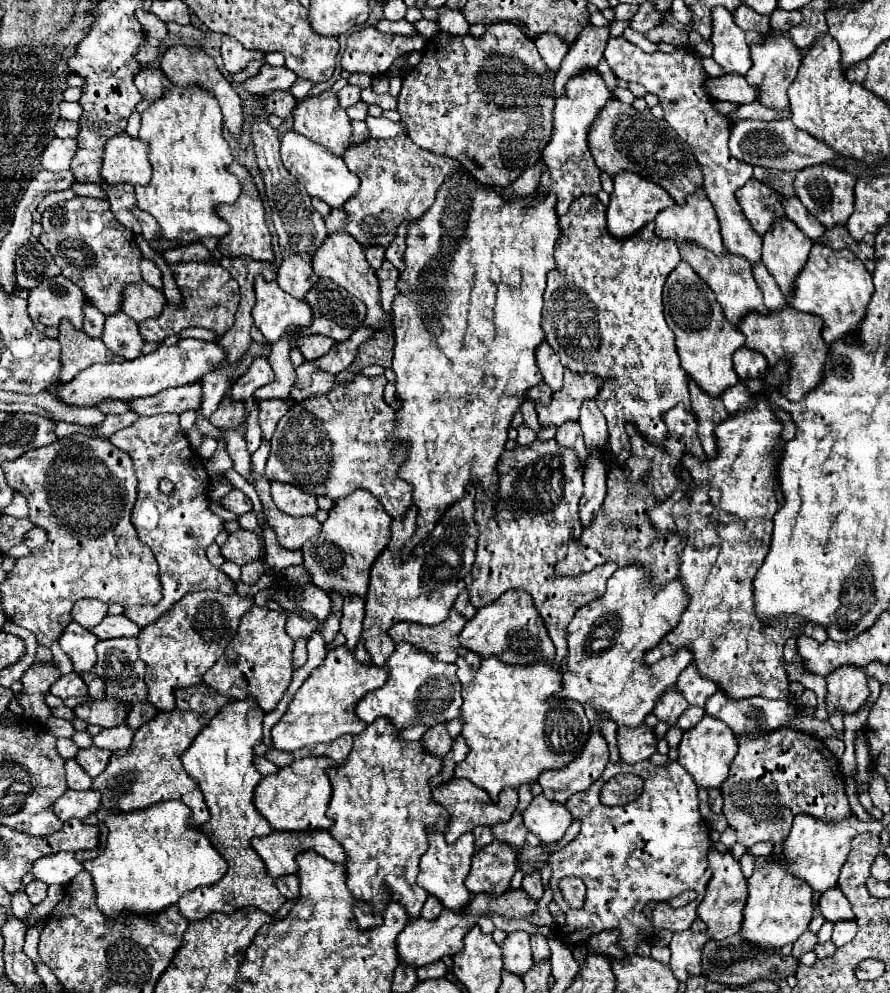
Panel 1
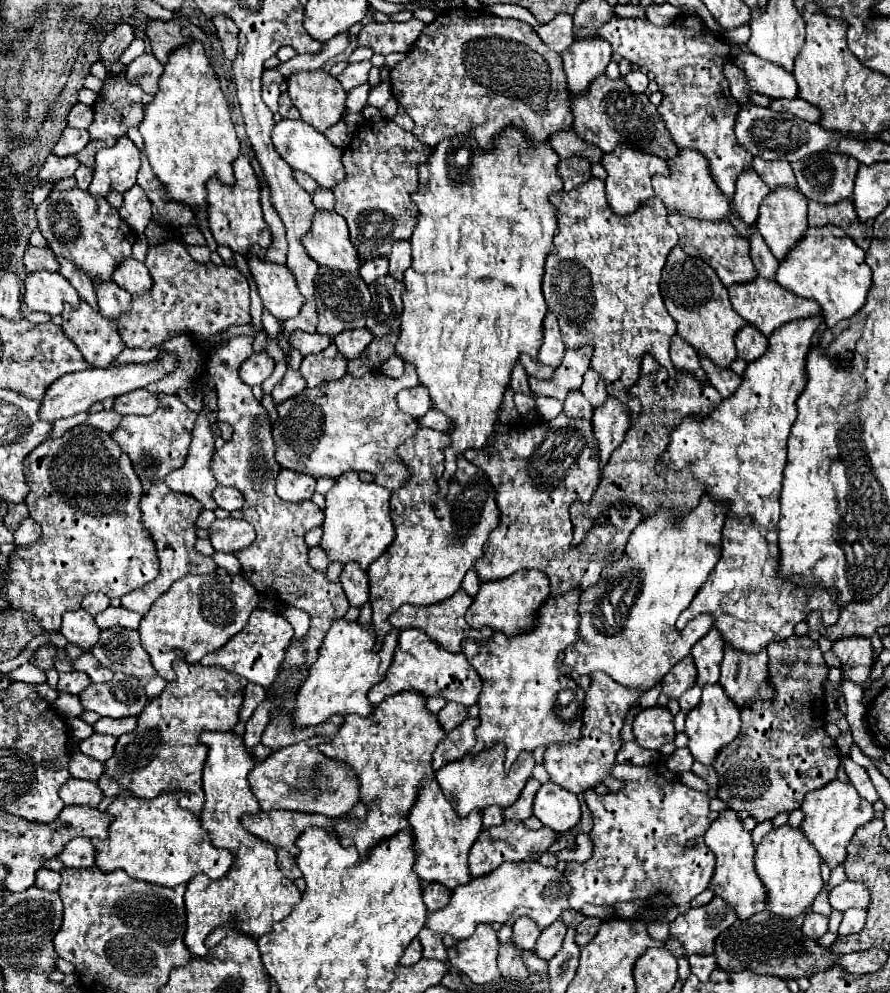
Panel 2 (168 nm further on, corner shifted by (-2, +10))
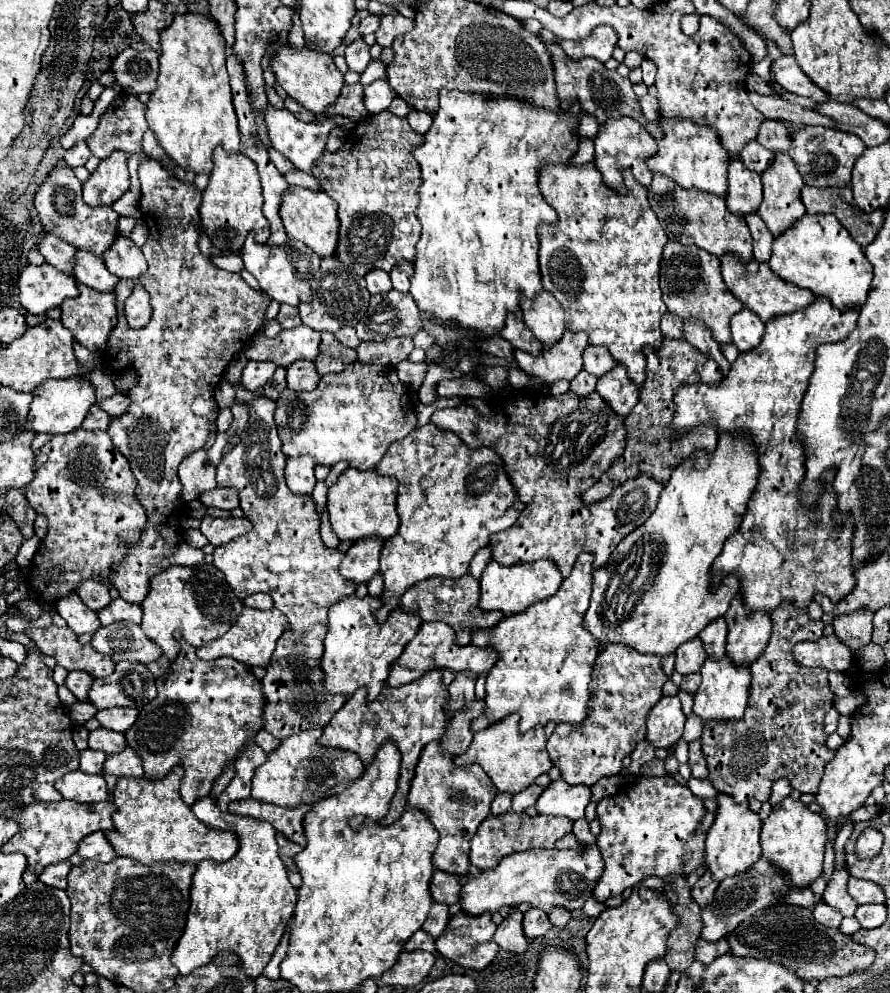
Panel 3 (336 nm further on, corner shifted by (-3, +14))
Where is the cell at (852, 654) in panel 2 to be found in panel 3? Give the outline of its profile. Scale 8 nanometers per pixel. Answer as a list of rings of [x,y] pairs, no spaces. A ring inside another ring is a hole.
[[[854,613],[854,617],[834,617],[836,637],[850,649],[860,651],[872,639],[872,613]]]

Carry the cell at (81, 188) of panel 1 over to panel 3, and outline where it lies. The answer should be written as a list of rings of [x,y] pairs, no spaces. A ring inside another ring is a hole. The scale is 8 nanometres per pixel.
[[[126,191],[126,193],[112,205],[112,209],[114,209],[118,215],[128,215],[128,217],[136,217],[136,219],[142,217],[138,197],[136,197],[132,191]]]

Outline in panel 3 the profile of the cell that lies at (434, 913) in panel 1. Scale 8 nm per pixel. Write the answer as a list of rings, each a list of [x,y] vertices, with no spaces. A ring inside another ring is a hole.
[[[434,871],[430,881],[430,895],[436,903],[454,905],[460,899],[462,879],[458,875],[446,873],[446,871]]]

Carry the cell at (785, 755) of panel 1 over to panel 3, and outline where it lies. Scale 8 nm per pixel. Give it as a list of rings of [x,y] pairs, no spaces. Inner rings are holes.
[[[774,609],[770,613],[772,619],[772,635],[766,647],[766,653],[754,661],[752,683],[748,707],[742,721],[734,725],[706,725],[702,731],[702,753],[708,761],[710,781],[718,793],[730,795],[736,803],[744,803],[750,799],[758,799],[766,803],[770,799],[770,791],[774,781],[786,777],[792,789],[800,793],[814,793],[818,789],[818,781],[824,773],[824,767],[830,759],[834,759],[836,751],[826,747],[826,731],[824,731],[824,715],[832,707],[832,691],[828,687],[828,671],[824,667],[802,667],[792,657],[792,647],[802,641],[818,641],[822,637],[824,623],[812,621],[808,613],[794,613],[794,609]]]

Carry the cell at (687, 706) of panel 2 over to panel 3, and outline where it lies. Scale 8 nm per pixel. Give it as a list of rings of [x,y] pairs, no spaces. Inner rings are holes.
[[[692,673],[690,677],[684,677],[684,679],[682,679],[680,689],[686,691],[686,693],[690,693],[690,695],[694,695],[696,689],[698,689],[698,685],[700,685],[700,675],[698,675],[698,673]]]

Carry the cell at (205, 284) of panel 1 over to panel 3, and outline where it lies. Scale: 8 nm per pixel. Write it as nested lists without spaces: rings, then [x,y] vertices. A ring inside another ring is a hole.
[[[144,159],[144,161],[140,163],[138,175],[140,175],[140,183],[142,183],[140,209],[144,211],[144,221],[146,221],[146,225],[150,227],[150,237],[148,237],[148,241],[146,241],[144,247],[142,247],[142,253],[144,253],[144,257],[146,257],[146,261],[148,261],[148,271],[138,279],[138,283],[140,283],[140,285],[148,291],[148,295],[150,295],[152,319],[150,319],[150,323],[148,323],[144,329],[132,329],[132,327],[128,325],[128,321],[124,319],[124,301],[126,301],[126,297],[130,297],[130,293],[132,293],[132,289],[134,289],[136,283],[134,283],[134,281],[120,281],[120,283],[118,283],[118,289],[114,291],[114,293],[116,293],[116,307],[118,307],[118,325],[116,325],[114,333],[110,335],[110,349],[106,351],[106,361],[108,361],[108,365],[110,365],[112,369],[134,369],[134,371],[138,373],[138,385],[136,385],[134,389],[128,391],[128,397],[132,397],[130,409],[128,409],[122,417],[114,417],[114,419],[112,419],[110,429],[108,429],[108,435],[110,435],[112,443],[116,445],[116,449],[122,451],[122,453],[126,455],[126,459],[130,461],[130,467],[132,467],[136,479],[138,479],[136,497],[138,497],[138,501],[142,503],[142,507],[146,509],[146,515],[148,515],[148,523],[146,523],[146,529],[144,529],[144,533],[142,533],[142,541],[138,541],[138,545],[134,545],[134,547],[130,549],[130,557],[128,557],[122,565],[114,567],[116,573],[114,573],[114,577],[112,577],[112,581],[114,581],[116,589],[118,589],[118,593],[120,593],[120,597],[122,597],[124,601],[128,601],[128,603],[138,603],[138,605],[140,605],[140,603],[146,599],[146,595],[148,595],[148,591],[150,591],[150,581],[152,581],[156,575],[164,573],[164,571],[166,571],[168,567],[172,567],[172,565],[198,565],[198,563],[204,561],[204,551],[202,551],[202,549],[196,549],[196,547],[192,547],[192,545],[188,545],[188,543],[184,541],[184,531],[182,531],[180,525],[178,525],[178,513],[182,511],[184,505],[182,505],[182,485],[180,485],[180,481],[178,481],[176,471],[178,471],[180,461],[182,461],[186,455],[190,455],[190,453],[194,453],[194,451],[198,451],[198,449],[204,447],[204,443],[206,443],[206,439],[208,439],[208,433],[210,433],[210,419],[216,417],[216,413],[218,413],[218,405],[216,405],[216,401],[214,401],[214,391],[212,391],[212,389],[220,383],[220,379],[222,379],[222,375],[224,375],[224,371],[226,371],[226,365],[230,363],[230,359],[234,357],[234,353],[238,353],[238,351],[246,345],[246,341],[256,333],[256,329],[260,327],[260,321],[262,321],[262,317],[264,317],[264,313],[266,313],[266,309],[268,309],[268,305],[270,305],[270,297],[266,297],[264,293],[252,289],[238,273],[230,273],[230,271],[218,269],[216,265],[212,265],[212,261],[210,261],[206,255],[202,255],[202,253],[198,251],[198,235],[200,235],[200,215],[198,215],[198,207],[200,207],[200,197],[202,197],[202,195],[196,191],[196,187],[194,187],[192,183],[188,185],[188,183],[176,181],[174,177],[168,175],[166,169],[162,169],[162,165],[160,165],[158,161],[154,161],[154,159]]]

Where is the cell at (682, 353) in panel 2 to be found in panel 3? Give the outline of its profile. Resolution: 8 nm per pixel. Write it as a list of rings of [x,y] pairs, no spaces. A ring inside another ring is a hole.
[[[666,313],[662,317],[660,329],[662,329],[664,337],[668,337],[668,339],[684,339],[684,329],[682,327],[684,327],[684,321],[680,317],[674,317],[670,313]]]

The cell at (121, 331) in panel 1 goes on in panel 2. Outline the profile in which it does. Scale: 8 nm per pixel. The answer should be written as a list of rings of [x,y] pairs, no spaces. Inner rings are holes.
[[[93,281],[97,293],[97,305],[103,317],[117,321],[123,311],[131,305],[131,295],[125,293],[115,281]]]

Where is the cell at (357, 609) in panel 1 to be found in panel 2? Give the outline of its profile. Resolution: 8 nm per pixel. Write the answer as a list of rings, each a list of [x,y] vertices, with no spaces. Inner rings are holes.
[[[349,561],[349,565],[343,567],[339,581],[347,593],[351,607],[361,607],[369,599],[369,577],[355,561]]]

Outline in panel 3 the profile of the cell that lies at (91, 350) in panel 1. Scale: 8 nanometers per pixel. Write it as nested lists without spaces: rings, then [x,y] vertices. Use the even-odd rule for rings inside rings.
[[[78,283],[80,295],[74,299],[66,299],[62,303],[62,323],[66,329],[72,331],[74,339],[90,349],[92,353],[104,353],[108,349],[108,337],[116,327],[116,305],[114,305],[114,293],[94,293],[94,289]]]

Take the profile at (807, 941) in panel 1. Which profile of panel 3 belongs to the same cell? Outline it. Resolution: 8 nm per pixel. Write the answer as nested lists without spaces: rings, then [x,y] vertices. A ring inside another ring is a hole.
[[[818,903],[812,913],[814,913],[814,919],[824,927],[838,927],[842,921],[842,913],[838,913],[836,909],[832,909],[826,903]]]

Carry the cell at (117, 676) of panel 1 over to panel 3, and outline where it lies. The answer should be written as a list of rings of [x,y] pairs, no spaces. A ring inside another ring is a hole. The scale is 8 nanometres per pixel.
[[[116,621],[100,627],[92,635],[92,647],[98,653],[108,655],[114,663],[134,661],[146,665],[162,655],[162,651],[142,633],[140,625],[128,621]]]

